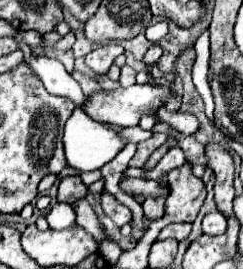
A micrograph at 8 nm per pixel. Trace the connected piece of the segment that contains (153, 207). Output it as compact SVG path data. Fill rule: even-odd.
M168 192L163 193L159 196L151 195L150 198L146 198L143 203L143 209L145 216L153 221L161 218L164 215L164 205ZM150 199L150 201L149 201Z

